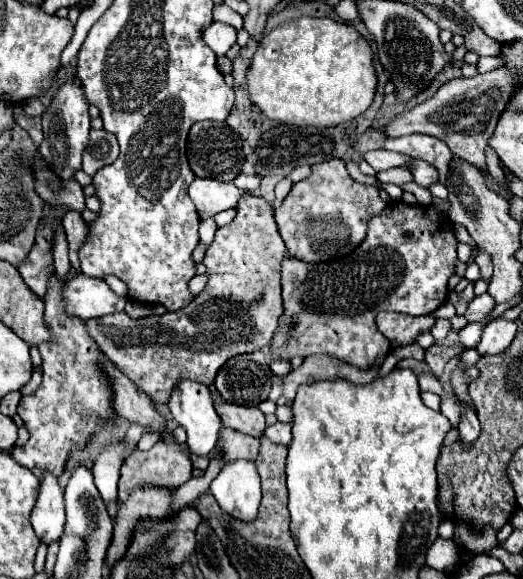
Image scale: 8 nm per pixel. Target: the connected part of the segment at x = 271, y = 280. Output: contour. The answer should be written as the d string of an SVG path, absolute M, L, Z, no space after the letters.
M245 196L239 202L235 220L227 226L217 228L215 240L207 248L203 260L207 266L209 282L187 308L167 312L163 316L147 316L143 320L131 320L125 312L115 312L103 318L87 320L87 330L99 344L99 348L103 348L103 354L109 358L109 362L119 368L131 382L135 382L139 390L143 390L153 402L167 402L169 392L181 378L209 384L215 380L217 370L231 356L261 350L263 346L271 344L271 338L279 328L279 318L283 314L281 260L285 258L285 252L285 244L273 220L273 208L261 196Z

